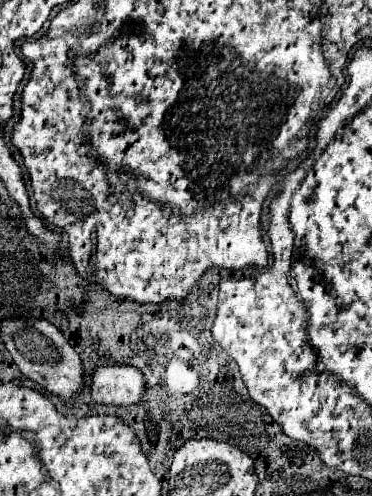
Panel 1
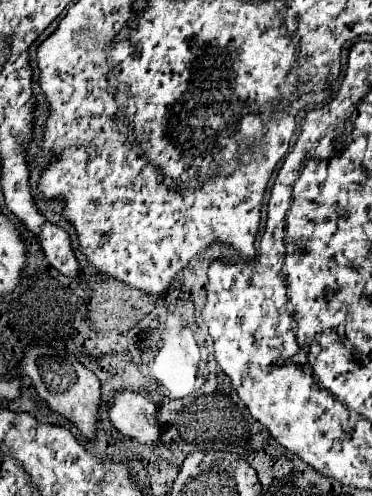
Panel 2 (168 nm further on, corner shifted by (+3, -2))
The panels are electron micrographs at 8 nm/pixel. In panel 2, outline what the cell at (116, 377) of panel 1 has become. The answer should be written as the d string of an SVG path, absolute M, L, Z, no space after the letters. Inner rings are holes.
M118 389L112 395L108 415L112 425L122 435L132 437L144 445L154 445L158 441L160 427L156 423L156 407L142 393Z

